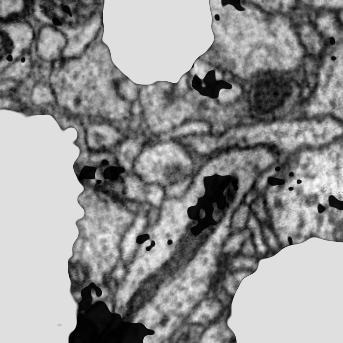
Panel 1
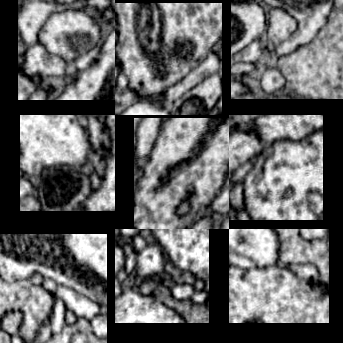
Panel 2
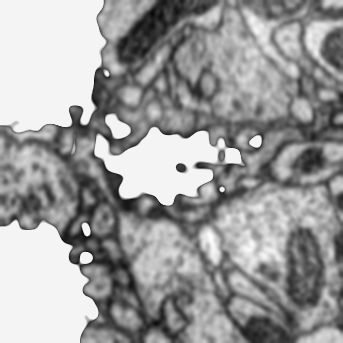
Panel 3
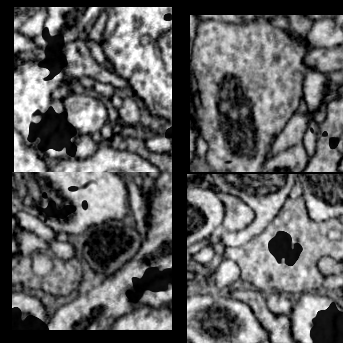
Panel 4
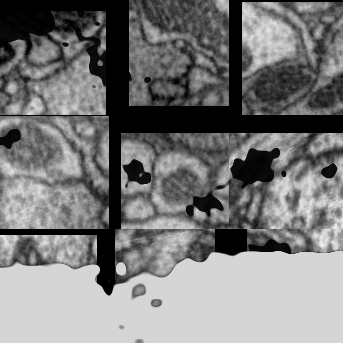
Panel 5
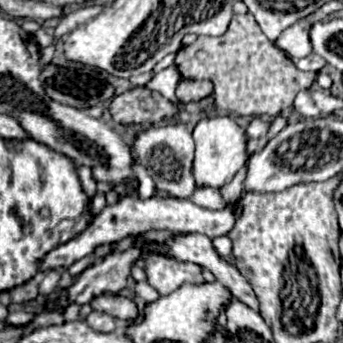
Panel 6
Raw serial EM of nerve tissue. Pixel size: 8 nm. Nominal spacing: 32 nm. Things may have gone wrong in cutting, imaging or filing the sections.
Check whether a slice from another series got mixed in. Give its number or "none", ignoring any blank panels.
none

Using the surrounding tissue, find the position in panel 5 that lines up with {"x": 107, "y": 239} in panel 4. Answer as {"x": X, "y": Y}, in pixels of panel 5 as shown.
{"x": 281, "y": 81}

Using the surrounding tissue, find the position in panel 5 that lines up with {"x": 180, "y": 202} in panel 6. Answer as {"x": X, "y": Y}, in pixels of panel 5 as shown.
{"x": 164, "y": 219}

